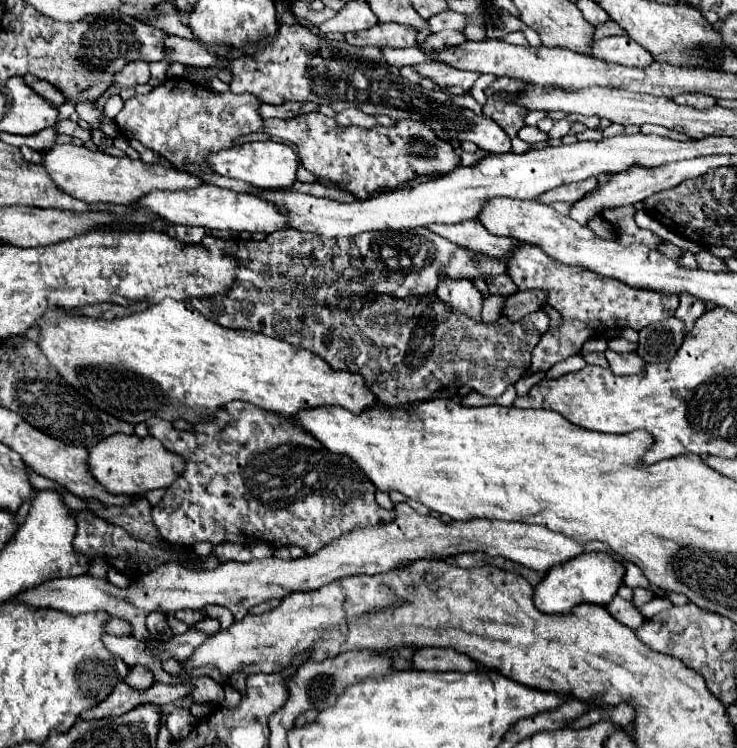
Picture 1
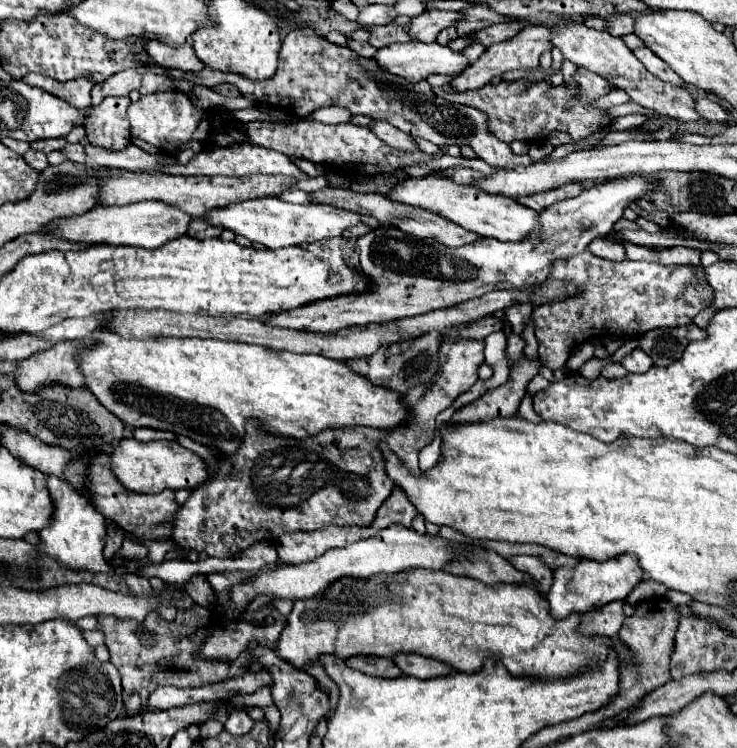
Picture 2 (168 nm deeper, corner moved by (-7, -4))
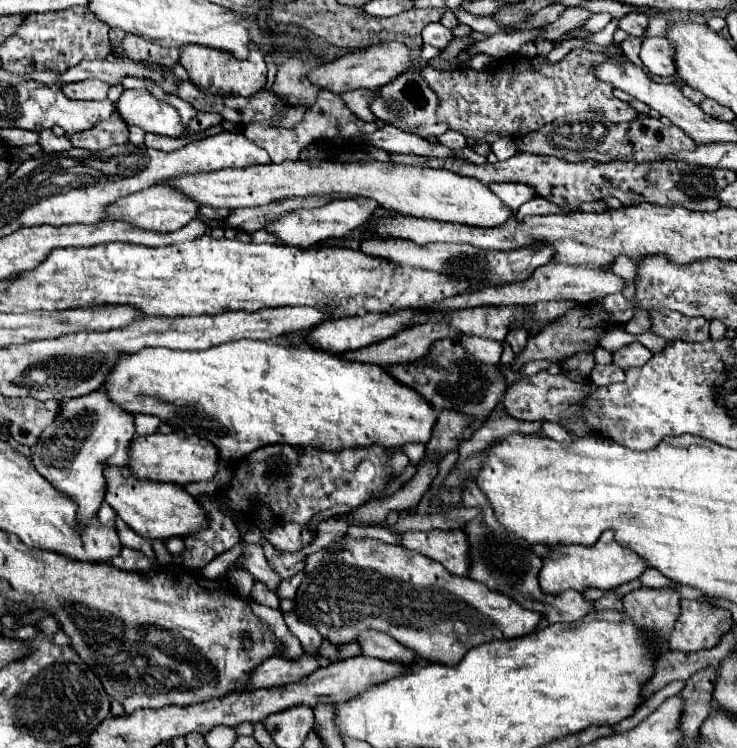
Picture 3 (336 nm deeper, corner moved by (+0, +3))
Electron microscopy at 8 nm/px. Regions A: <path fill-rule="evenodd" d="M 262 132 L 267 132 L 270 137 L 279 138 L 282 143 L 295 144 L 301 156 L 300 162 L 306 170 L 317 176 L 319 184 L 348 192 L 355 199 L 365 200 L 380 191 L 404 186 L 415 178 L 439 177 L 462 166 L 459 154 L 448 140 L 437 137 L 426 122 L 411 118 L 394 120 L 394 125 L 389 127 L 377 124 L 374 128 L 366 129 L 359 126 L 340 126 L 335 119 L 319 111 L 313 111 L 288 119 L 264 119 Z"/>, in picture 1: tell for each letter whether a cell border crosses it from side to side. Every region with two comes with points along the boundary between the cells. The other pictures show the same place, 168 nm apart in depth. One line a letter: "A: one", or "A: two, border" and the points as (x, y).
A: one

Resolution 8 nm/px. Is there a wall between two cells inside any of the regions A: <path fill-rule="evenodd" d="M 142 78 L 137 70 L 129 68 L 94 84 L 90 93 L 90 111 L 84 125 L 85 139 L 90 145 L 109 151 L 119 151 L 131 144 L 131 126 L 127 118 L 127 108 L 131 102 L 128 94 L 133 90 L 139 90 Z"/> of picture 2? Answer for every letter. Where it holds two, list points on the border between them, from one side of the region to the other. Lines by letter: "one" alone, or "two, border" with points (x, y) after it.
A: two, border (127, 97), (108, 96), (100, 103), (90, 105)

